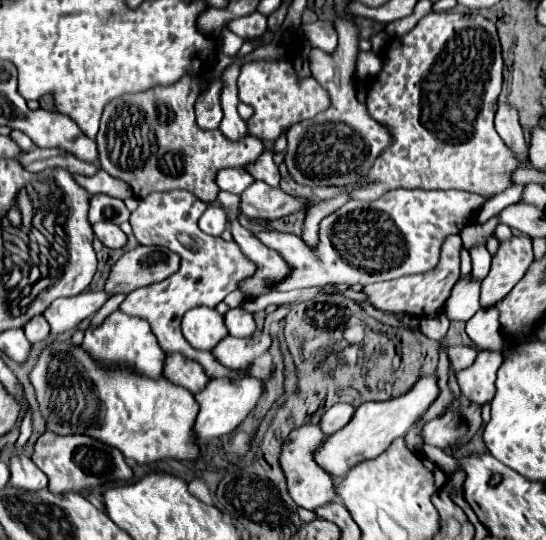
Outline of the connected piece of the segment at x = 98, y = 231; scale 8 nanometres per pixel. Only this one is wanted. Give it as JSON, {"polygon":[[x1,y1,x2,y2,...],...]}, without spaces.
{"polygon":[[99,222,93,226,95,236,101,240,103,246,107,248,123,248,127,242,127,236,119,230,119,226,111,224,111,222]]}

